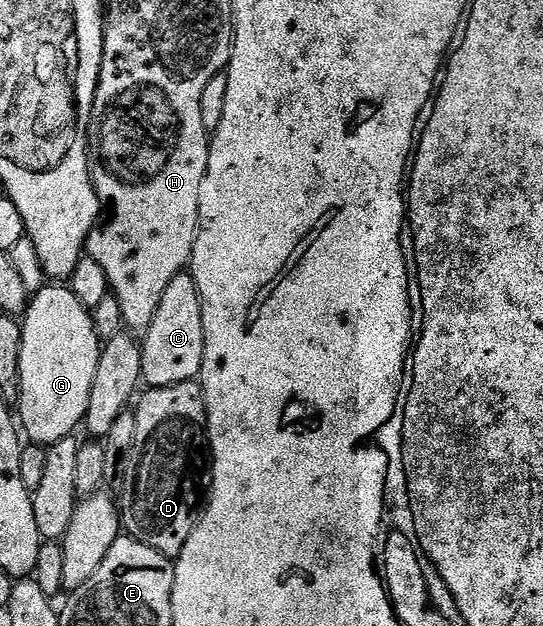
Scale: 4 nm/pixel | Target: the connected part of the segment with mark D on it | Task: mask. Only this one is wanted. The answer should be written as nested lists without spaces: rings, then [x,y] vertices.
[[[197,381],[155,386],[145,392],[146,395],[143,393],[137,399],[138,407],[133,411],[136,416],[136,462],[131,480],[120,491],[120,517],[129,537],[148,544],[148,548],[156,548],[156,552],[174,560],[184,544],[188,544],[188,536],[192,536],[210,497],[212,459],[206,432],[206,401]]]

